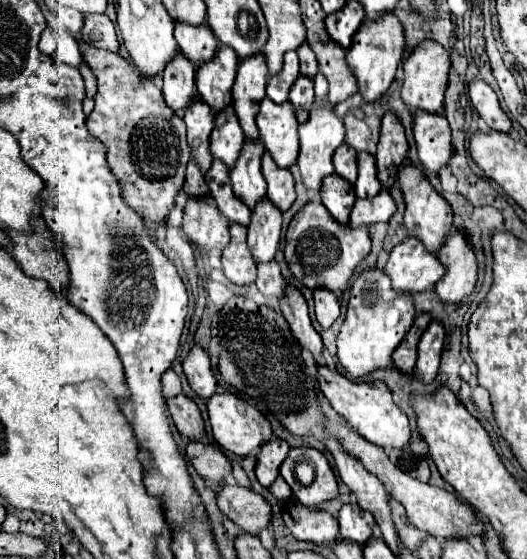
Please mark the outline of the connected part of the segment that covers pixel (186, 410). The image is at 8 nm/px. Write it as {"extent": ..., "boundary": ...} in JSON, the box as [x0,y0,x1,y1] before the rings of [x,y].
{"extent":[167,394,205,442],"boundary":[[[179,394],[167,402],[167,410],[181,436],[185,436],[191,442],[205,438],[205,424],[203,424],[201,412],[191,398],[187,398],[185,394]]]}

